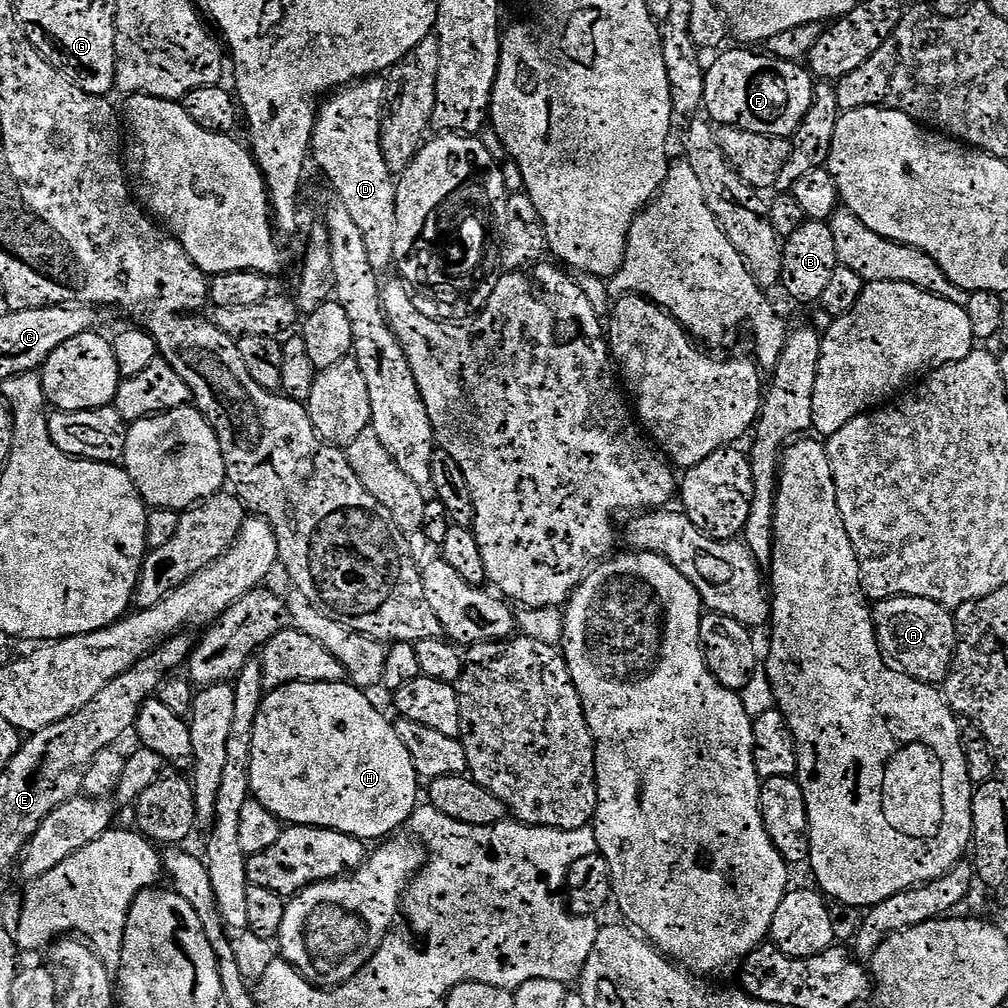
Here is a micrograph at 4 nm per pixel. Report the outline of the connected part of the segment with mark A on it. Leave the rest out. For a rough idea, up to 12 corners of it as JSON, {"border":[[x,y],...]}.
{"border":[[894,596],[872,608],[880,655],[943,685],[956,621],[943,604]]}

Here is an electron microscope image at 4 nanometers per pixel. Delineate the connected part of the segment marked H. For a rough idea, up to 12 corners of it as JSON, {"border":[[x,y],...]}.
{"border":[[351,682],[261,699],[251,795],[361,842],[403,829],[416,761]]}

